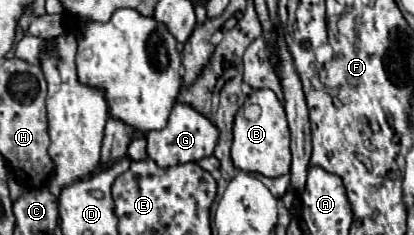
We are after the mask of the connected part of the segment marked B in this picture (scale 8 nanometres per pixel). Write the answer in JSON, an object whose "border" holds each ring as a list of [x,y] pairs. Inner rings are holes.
{"border":[[[267,88],[255,90],[247,97],[242,108],[243,110],[239,110],[235,116],[235,126],[233,126],[233,146],[231,146],[233,164],[239,170],[263,174],[267,178],[277,178],[277,176],[289,174],[289,168],[291,168],[291,152],[289,152],[291,134],[289,134],[283,104],[275,96],[275,92],[267,90]]]}

